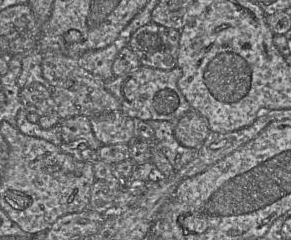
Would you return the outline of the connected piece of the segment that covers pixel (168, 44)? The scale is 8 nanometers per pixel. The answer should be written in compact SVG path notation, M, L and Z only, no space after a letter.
M151 21L132 34L129 47L136 53L141 65L169 70L177 66L179 39L180 30L158 25Z

